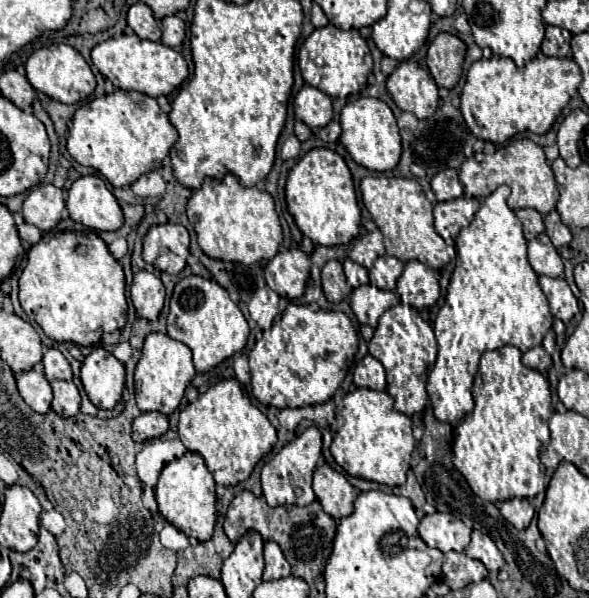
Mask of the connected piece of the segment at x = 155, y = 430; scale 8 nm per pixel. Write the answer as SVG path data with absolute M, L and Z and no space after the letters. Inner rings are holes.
M157 412L141 414L133 422L133 440L135 442L145 442L145 440L151 440L151 438L159 438L167 432L167 428L169 428L167 416L157 414Z

